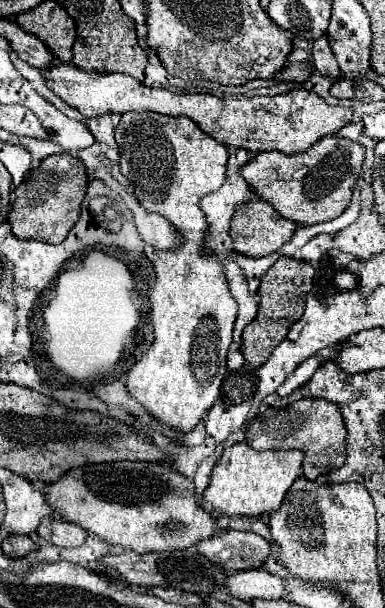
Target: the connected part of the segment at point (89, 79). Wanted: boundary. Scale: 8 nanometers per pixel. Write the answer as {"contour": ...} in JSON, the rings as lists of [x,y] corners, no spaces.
{"contour":[[[57,62],[45,72],[49,88],[73,104],[83,116],[101,116],[105,112],[159,112],[165,116],[187,116],[201,126],[211,138],[225,146],[257,150],[281,150],[285,154],[305,152],[319,138],[339,132],[353,118],[353,108],[329,106],[321,96],[305,88],[297,88],[277,96],[253,96],[253,98],[217,98],[211,94],[171,94],[165,88],[149,88],[143,82],[125,76],[121,72],[85,72],[75,64]]]}

